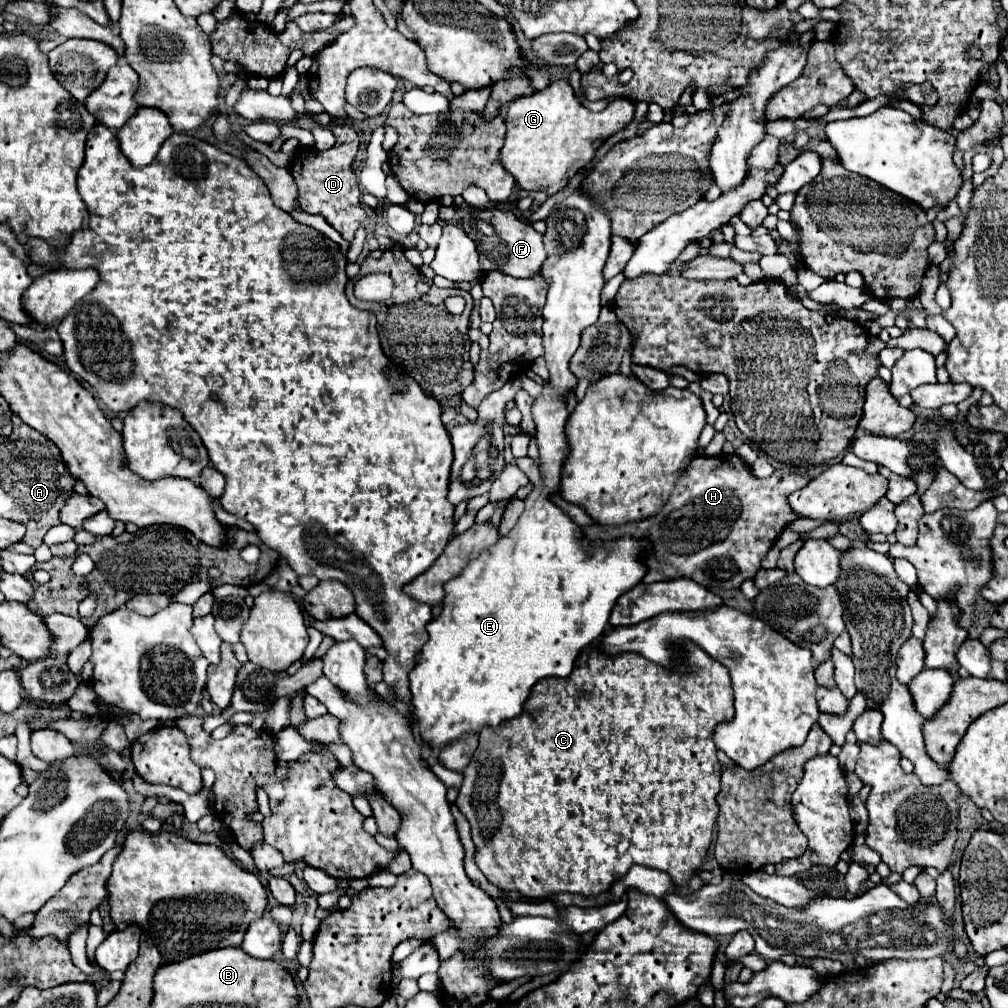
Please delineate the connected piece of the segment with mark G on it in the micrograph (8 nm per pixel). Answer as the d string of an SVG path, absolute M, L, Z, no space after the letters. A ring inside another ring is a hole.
M554 81L546 89L518 97L510 103L506 113L508 133L500 151L500 161L522 189L552 195L566 187L568 179L590 163L604 139L624 129L632 117L634 103L628 99L612 99L604 111L592 113L576 101L568 81ZM542 147L548 151L540 157Z

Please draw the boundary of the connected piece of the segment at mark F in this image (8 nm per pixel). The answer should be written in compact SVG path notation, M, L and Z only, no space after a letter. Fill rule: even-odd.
M494 207L464 211L462 229L476 243L480 253L480 267L484 273L502 271L504 275L526 279L538 275L548 257L544 249L544 237L536 233L532 225L518 219L512 211L498 211Z

